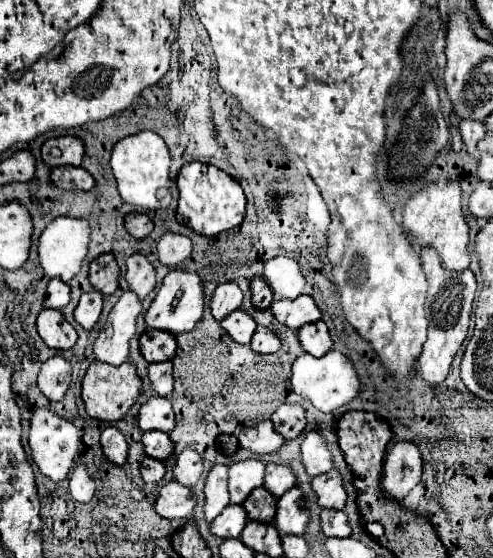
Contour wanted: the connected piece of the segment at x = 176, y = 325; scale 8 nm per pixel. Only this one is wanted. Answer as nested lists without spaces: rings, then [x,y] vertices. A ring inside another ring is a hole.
[[[171,271],[165,275],[157,297],[153,299],[149,311],[145,313],[145,325],[149,329],[163,329],[169,333],[181,333],[181,331],[191,331],[201,317],[203,317],[203,285],[201,285],[201,279],[195,273]],[[177,293],[181,293],[181,297],[177,297]]]

